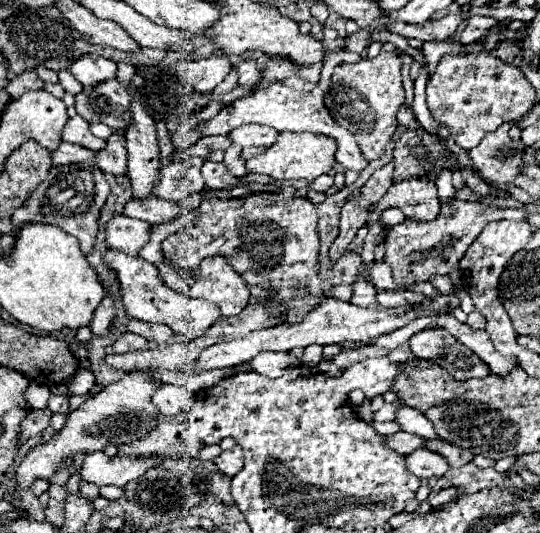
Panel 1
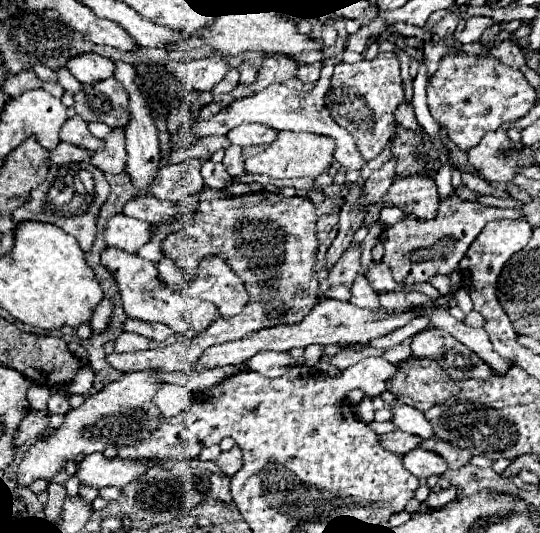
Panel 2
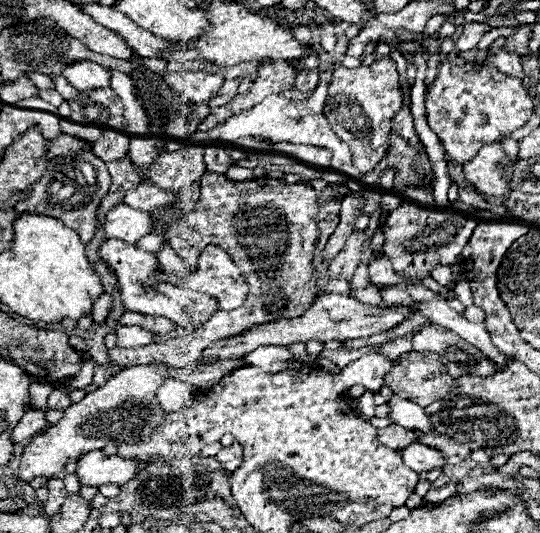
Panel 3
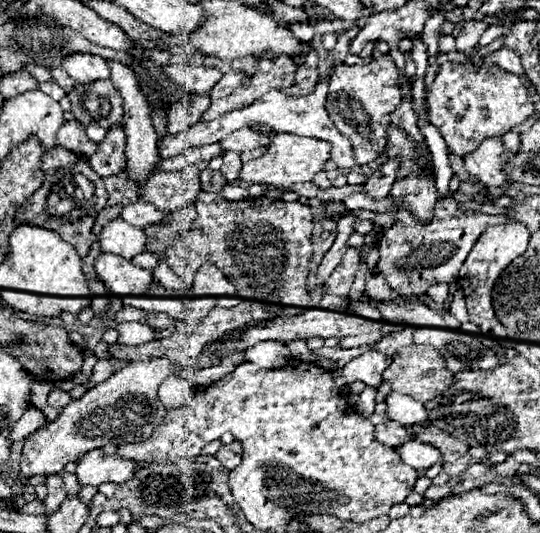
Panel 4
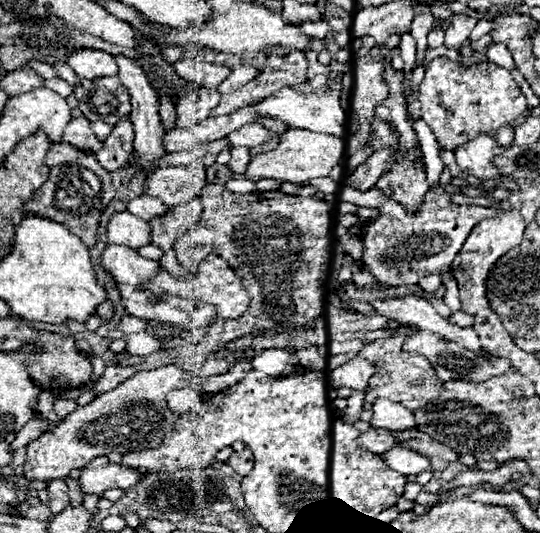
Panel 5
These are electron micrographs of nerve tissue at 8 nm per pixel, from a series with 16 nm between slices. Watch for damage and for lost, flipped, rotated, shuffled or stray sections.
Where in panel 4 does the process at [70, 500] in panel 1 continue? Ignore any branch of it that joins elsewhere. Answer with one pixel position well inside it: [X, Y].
[70, 518]

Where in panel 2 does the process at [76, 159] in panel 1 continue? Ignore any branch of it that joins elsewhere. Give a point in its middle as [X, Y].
[66, 153]

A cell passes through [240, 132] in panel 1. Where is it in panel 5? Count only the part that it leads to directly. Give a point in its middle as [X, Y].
[251, 136]

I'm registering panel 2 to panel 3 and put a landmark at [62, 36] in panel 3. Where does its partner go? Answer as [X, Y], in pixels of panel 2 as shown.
[64, 28]

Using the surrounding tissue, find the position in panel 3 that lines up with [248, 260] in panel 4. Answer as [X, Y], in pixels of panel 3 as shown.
[251, 242]

